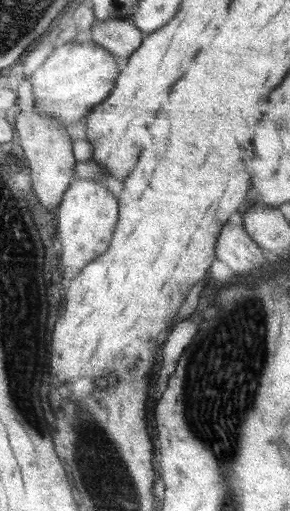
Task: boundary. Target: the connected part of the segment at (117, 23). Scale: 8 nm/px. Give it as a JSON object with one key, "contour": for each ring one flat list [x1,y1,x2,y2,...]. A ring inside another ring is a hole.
{"contour":[[129,19,97,21,91,33,91,41,97,41,99,45,113,51,121,63,139,51,139,47,145,43,145,37,147,33]]}

